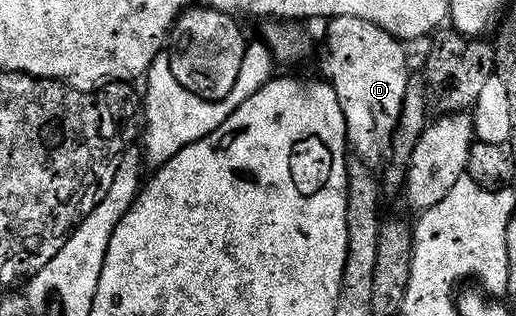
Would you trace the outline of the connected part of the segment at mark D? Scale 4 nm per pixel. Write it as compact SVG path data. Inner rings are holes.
M337 16L325 28L326 48L330 51L328 80L336 90L336 98L340 98L340 110L344 110L349 147L355 157L365 160L371 166L378 166L386 155L391 155L394 136L398 132L398 123L404 110L404 98L412 79L412 73L406 69L407 45L380 26L351 16Z

